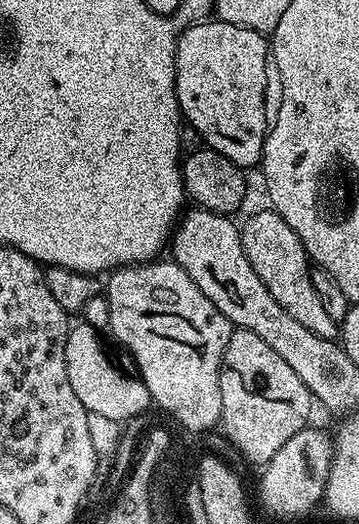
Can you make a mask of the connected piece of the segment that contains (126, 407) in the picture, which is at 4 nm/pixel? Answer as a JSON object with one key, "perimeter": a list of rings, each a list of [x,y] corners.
{"perimeter":[[[77,322],[69,326],[66,337],[66,374],[70,377],[70,385],[82,401],[88,413],[98,413],[101,417],[110,417],[122,425],[127,419],[136,419],[147,407],[153,406],[146,385],[135,374],[123,375],[114,364],[108,360],[104,347],[100,344],[101,332],[95,331],[89,323]]]}

